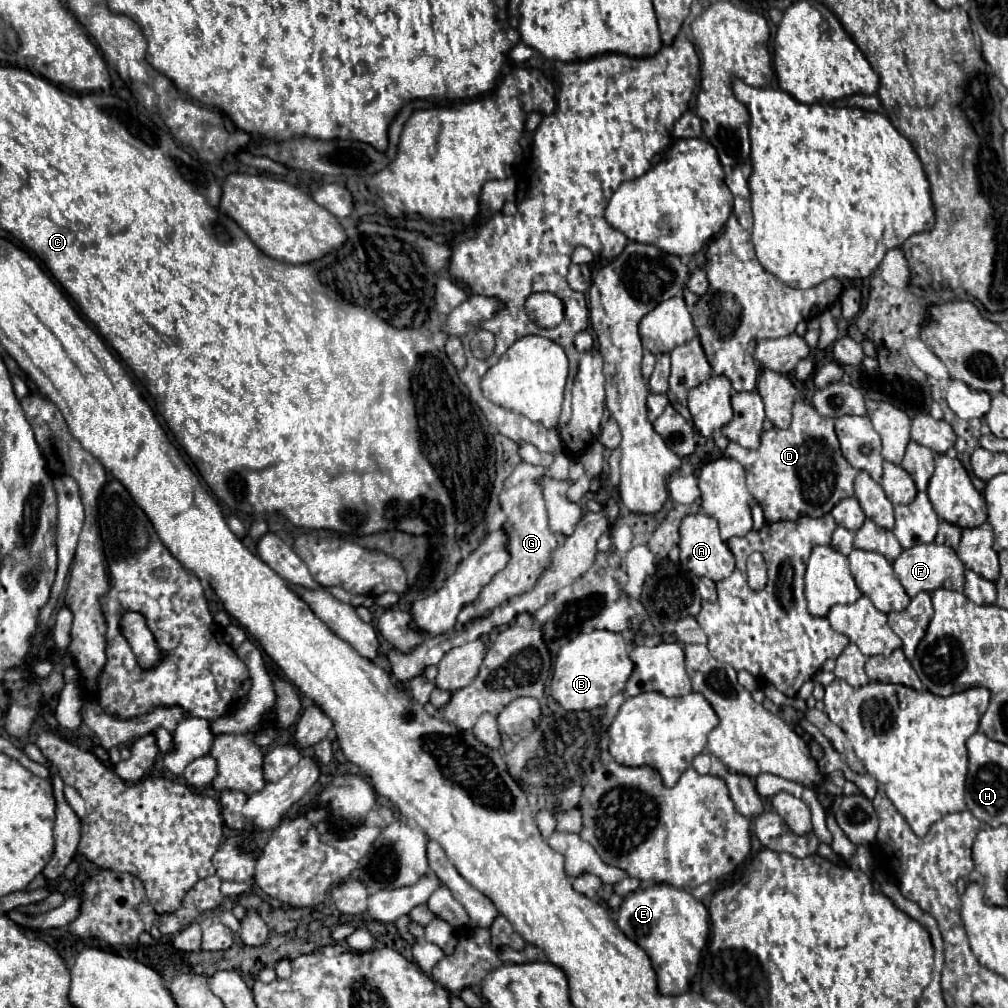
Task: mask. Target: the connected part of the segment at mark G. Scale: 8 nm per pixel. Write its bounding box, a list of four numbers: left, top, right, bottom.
[459,452,569,624]

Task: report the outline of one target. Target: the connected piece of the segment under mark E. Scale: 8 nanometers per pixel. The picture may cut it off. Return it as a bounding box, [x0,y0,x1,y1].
[617,884,709,996]

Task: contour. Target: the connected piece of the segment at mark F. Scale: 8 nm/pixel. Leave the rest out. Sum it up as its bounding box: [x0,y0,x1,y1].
[893,544,965,598]

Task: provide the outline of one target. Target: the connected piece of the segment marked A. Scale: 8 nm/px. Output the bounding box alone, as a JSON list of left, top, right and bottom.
[679,512,735,582]

